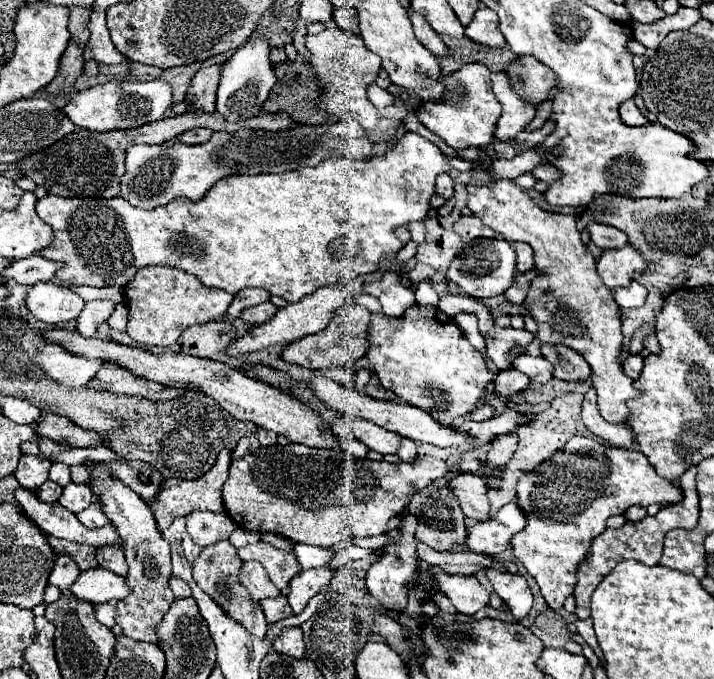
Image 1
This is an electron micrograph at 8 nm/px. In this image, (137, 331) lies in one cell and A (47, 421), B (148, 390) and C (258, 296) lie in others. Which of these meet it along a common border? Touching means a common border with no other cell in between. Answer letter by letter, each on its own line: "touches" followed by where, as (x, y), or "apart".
A: apart
B: apart
C: touches (229, 306)

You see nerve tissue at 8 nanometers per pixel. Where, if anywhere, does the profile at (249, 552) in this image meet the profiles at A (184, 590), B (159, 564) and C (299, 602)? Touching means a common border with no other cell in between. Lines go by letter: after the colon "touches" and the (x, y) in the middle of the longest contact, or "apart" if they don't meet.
A: apart
B: apart
C: touches (290, 580)

